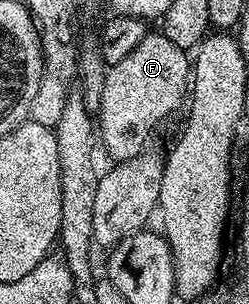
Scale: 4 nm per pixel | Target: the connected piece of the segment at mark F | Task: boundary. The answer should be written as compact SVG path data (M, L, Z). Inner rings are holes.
M151 31L124 58L107 71L100 110L96 115L96 132L111 161L121 162L139 156L147 147L146 139L161 120L183 107L192 80L192 60L176 42L168 42L161 31Z

